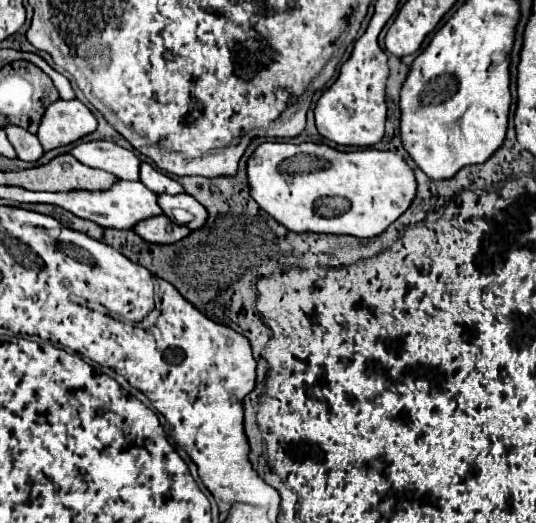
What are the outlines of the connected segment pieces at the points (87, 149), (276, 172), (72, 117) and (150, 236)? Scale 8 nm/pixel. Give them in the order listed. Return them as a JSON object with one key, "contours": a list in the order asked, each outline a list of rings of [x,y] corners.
{"contours":[[[[81,141],[69,151],[83,165],[103,169],[115,177],[137,181],[139,179],[139,157],[113,141]]],[[[265,141],[257,145],[253,155],[247,159],[247,181],[253,201],[289,231],[313,231],[355,237],[375,237],[383,233],[411,205],[417,187],[411,167],[401,155],[393,151],[337,151],[325,143],[295,145],[279,141]]],[[[79,99],[55,101],[45,109],[43,121],[39,123],[35,135],[43,149],[47,151],[59,145],[73,143],[83,135],[95,131],[95,127],[97,127],[95,115]]],[[[159,215],[149,217],[147,221],[139,221],[139,225],[135,225],[135,233],[151,243],[175,243],[189,235],[189,227],[173,223],[167,215]]]]}

